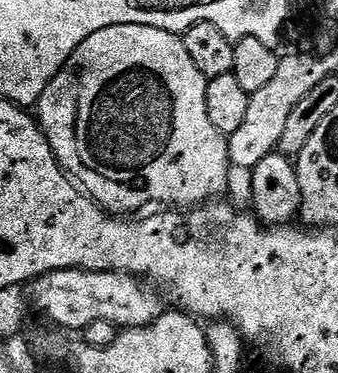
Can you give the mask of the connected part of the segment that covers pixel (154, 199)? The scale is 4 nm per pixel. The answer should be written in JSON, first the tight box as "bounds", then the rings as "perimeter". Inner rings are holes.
{"bounds":[35,25,231,213],"perimeter":[[[111,25],[111,29],[99,29],[99,33],[91,33],[91,37],[87,37],[87,41],[83,41],[83,45],[79,45],[79,49],[75,49],[75,53],[63,65],[56,77],[51,81],[51,85],[47,85],[47,89],[43,93],[43,97],[35,105],[35,115],[39,120],[42,129],[45,131],[47,141],[51,145],[51,149],[55,153],[57,160],[61,162],[61,167],[65,170],[65,174],[72,177],[83,188],[86,195],[89,196],[93,202],[100,205],[100,207],[110,213],[137,213],[140,207],[145,207],[148,203],[161,203],[157,205],[164,205],[169,209],[192,209],[202,203],[207,203],[216,200],[229,187],[229,171],[231,172],[231,164],[229,162],[229,141],[226,136],[219,133],[219,129],[215,129],[215,125],[211,125],[211,117],[207,117],[207,85],[209,80],[206,79],[203,73],[199,73],[199,69],[195,69],[195,61],[191,61],[191,56],[187,53],[185,48],[185,40],[180,34],[172,31],[164,31],[163,29],[155,29],[147,25]]]}

